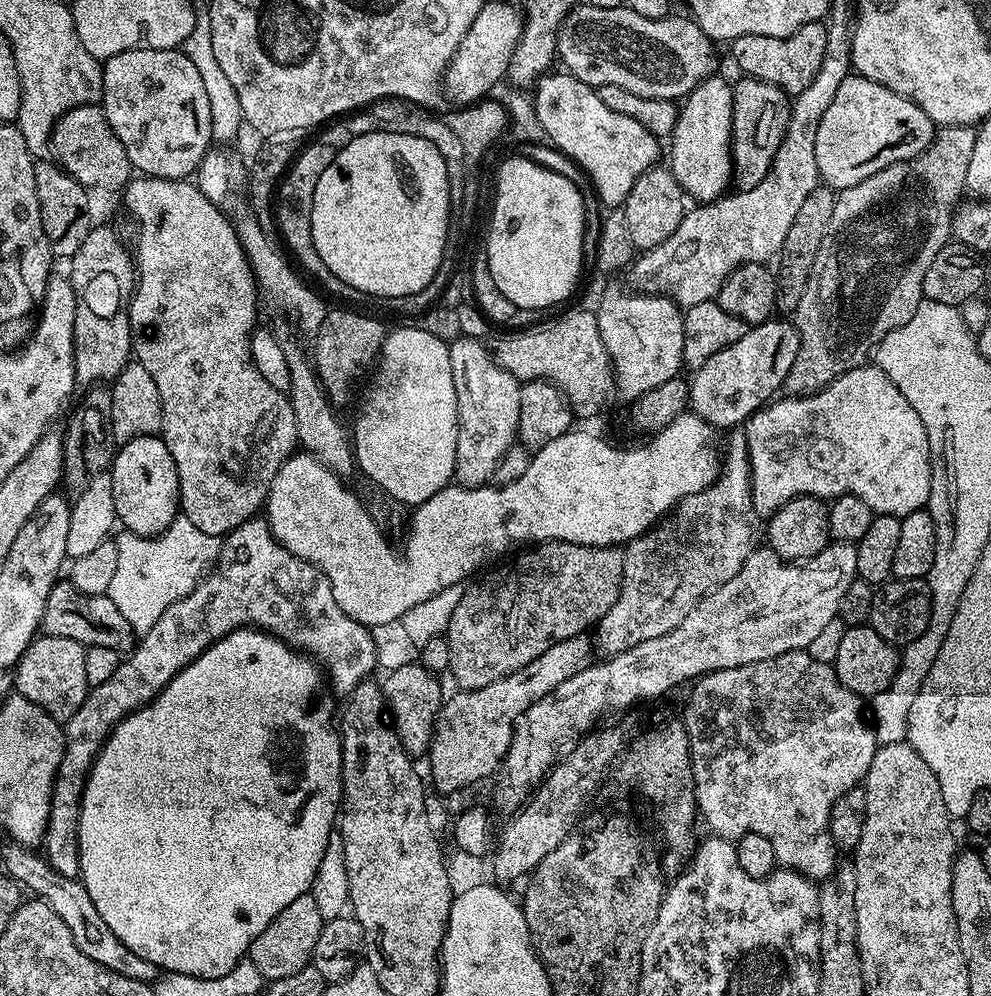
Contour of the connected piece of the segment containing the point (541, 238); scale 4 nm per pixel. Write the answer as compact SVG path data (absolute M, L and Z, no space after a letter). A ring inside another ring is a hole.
M523 158L518 162L508 164L504 175L500 176L498 182L498 203L496 206L496 220L490 226L490 254L488 265L490 275L494 277L494 283L498 288L505 291L511 300L517 300L516 308L552 308L555 304L560 304L576 288L576 279L580 276L580 267L584 264L584 196L576 189L576 184L568 176L563 176L560 172L555 172L552 168L541 168L537 163L529 166L523 163Z

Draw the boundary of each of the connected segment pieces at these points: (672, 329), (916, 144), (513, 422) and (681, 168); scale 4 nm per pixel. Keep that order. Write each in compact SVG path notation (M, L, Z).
M624 288L606 289L600 305L595 305L594 311L598 334L602 334L602 346L606 346L606 354L612 359L615 391L625 392L628 398L635 398L681 375L684 363L684 312L668 296L631 291L627 292Z
M849 74L842 86L838 86L838 94L834 94L834 102L830 102L826 114L822 114L822 122L818 122L818 134L814 138L818 174L821 181L832 190L858 186L862 178L870 178L870 174L878 174L878 170L886 170L886 166L894 166L894 162L906 162L922 154L932 144L933 135L934 125L926 110L902 98L902 94L878 82L870 82L870 78Z
M468 334L448 344L450 374L454 374L454 394L458 406L458 442L456 443L457 485L479 488L491 481L501 458L517 439L518 394L521 381L513 378L498 362L494 362L489 349L484 348Z
M720 74L708 76L693 92L683 97L679 110L678 122L670 137L670 143L672 143L670 170L680 184L680 189L691 199L693 196L693 201L719 200L729 191L732 180L732 84L724 81Z

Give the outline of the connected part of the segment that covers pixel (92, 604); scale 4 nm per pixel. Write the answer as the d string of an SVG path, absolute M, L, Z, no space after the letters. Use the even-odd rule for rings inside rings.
M68 578L57 579L50 590L50 598L46 598L42 632L45 636L74 638L74 642L89 648L110 646L110 650L118 650L122 654L131 652L138 640L137 633L132 631L130 622L122 618L118 606L114 606L114 602L107 594L102 596L82 594Z

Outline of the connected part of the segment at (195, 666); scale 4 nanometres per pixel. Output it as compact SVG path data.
M235 628L186 665L150 703L118 721L88 772L78 822L79 879L84 881L86 894L90 894L106 926L118 934L118 942L126 942L138 958L154 962L154 966L165 973L222 978L222 974L230 974L230 970L247 957L254 938L278 918L285 906L290 906L294 898L311 893L318 866L322 866L322 854L326 854L326 846L337 827L340 798L344 794L341 733L334 716L332 720L332 699L334 693L329 681L311 656L291 648L271 632L262 632L259 628Z

